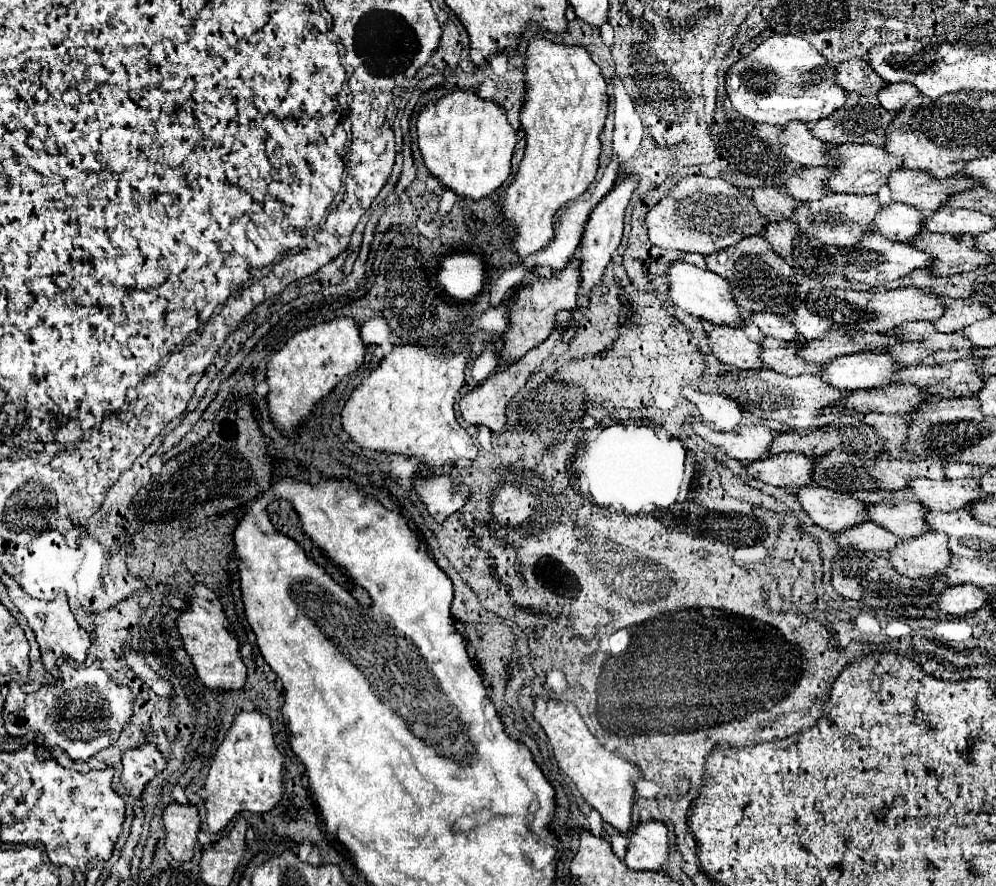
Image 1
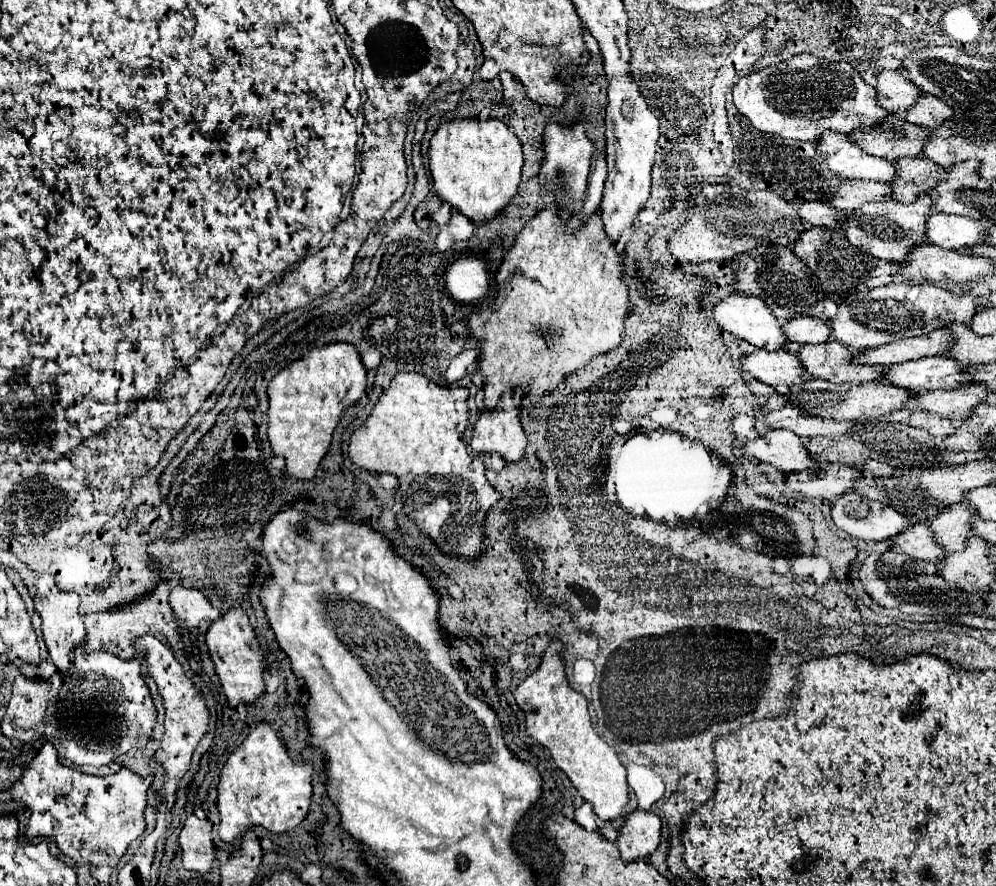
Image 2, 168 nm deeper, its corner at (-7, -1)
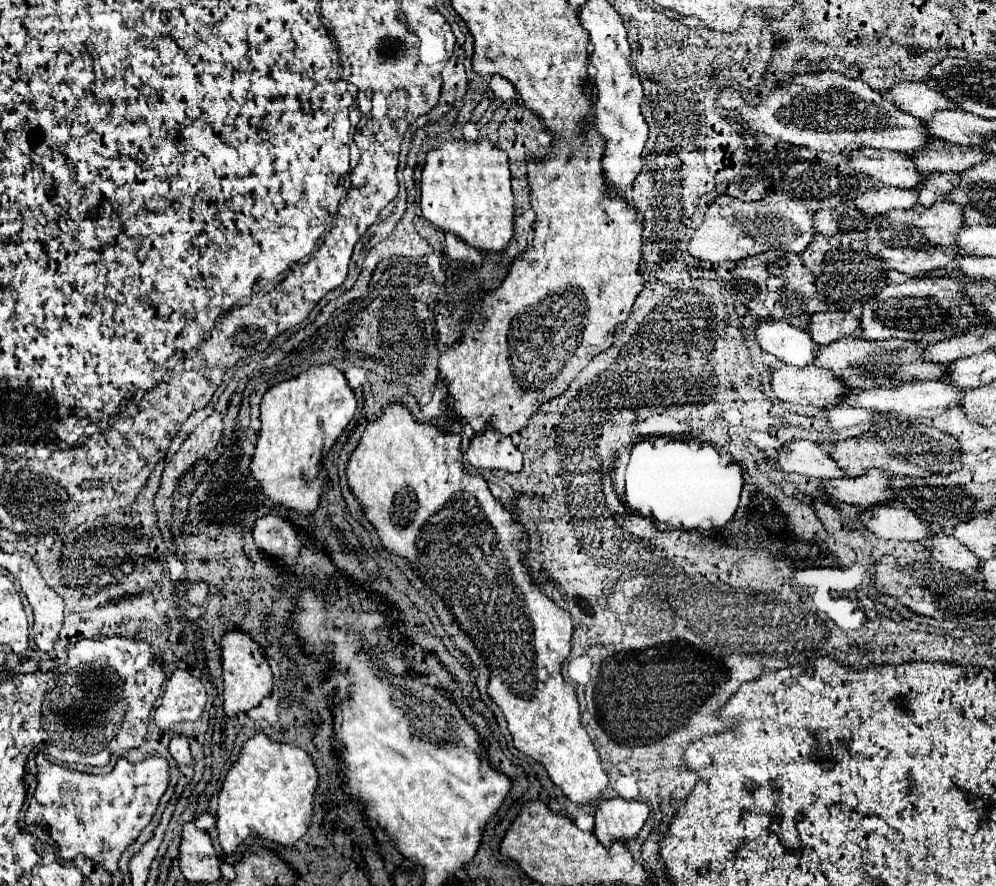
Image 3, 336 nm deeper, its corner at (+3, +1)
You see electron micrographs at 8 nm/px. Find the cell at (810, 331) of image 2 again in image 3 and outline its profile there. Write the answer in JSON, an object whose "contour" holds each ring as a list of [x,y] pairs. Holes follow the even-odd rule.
{"contour":[[[818,312],[812,316],[808,332],[814,338],[814,342],[826,346],[826,344],[836,342],[844,336],[858,334],[860,318],[850,316],[846,312]]]}

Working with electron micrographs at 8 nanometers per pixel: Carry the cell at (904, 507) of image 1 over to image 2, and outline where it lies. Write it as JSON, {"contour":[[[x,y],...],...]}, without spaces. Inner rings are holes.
{"contour":[[[952,504],[940,508],[936,516],[926,518],[926,526],[932,530],[934,542],[940,548],[944,548],[946,552],[960,550],[970,536],[968,520],[974,516],[976,514],[968,508],[968,504]]]}

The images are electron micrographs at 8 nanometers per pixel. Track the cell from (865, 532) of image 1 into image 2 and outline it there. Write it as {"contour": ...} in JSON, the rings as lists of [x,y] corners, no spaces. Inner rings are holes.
{"contour":[[[914,524],[906,528],[904,532],[892,536],[890,542],[896,552],[902,552],[912,558],[926,560],[926,562],[936,562],[940,560],[940,556],[944,556],[944,550],[934,544],[932,532],[928,532],[924,524]]]}

